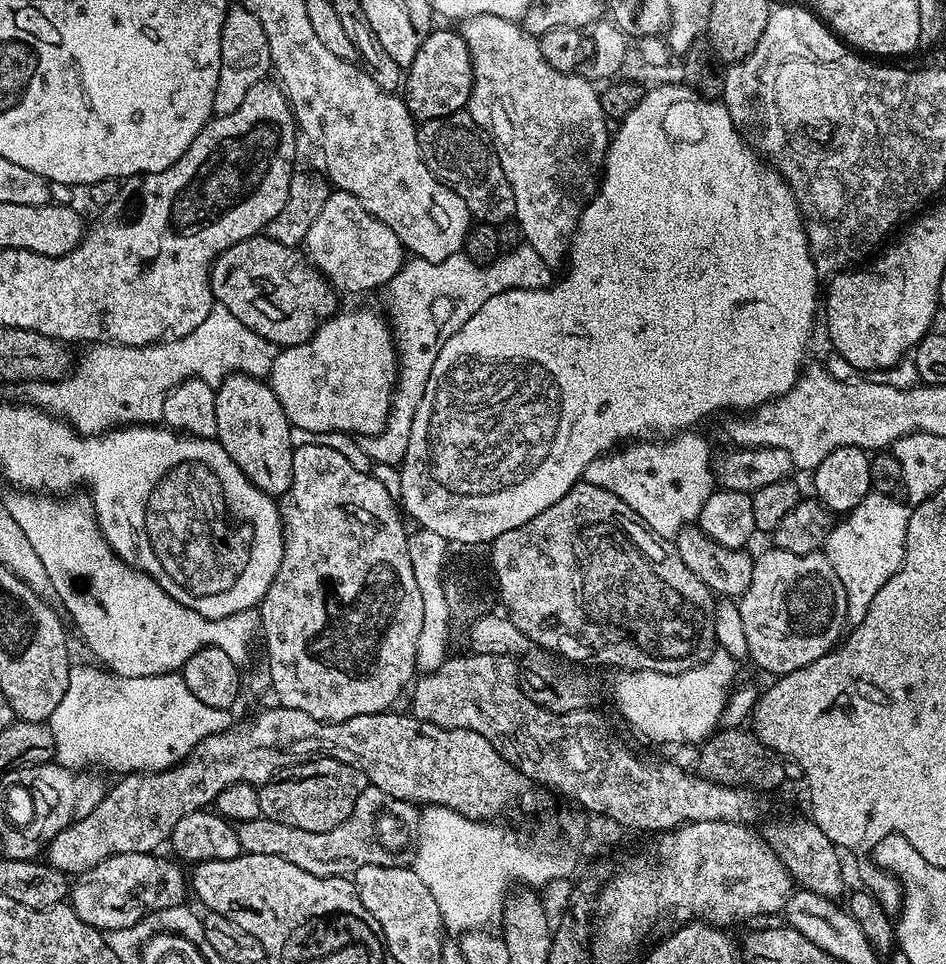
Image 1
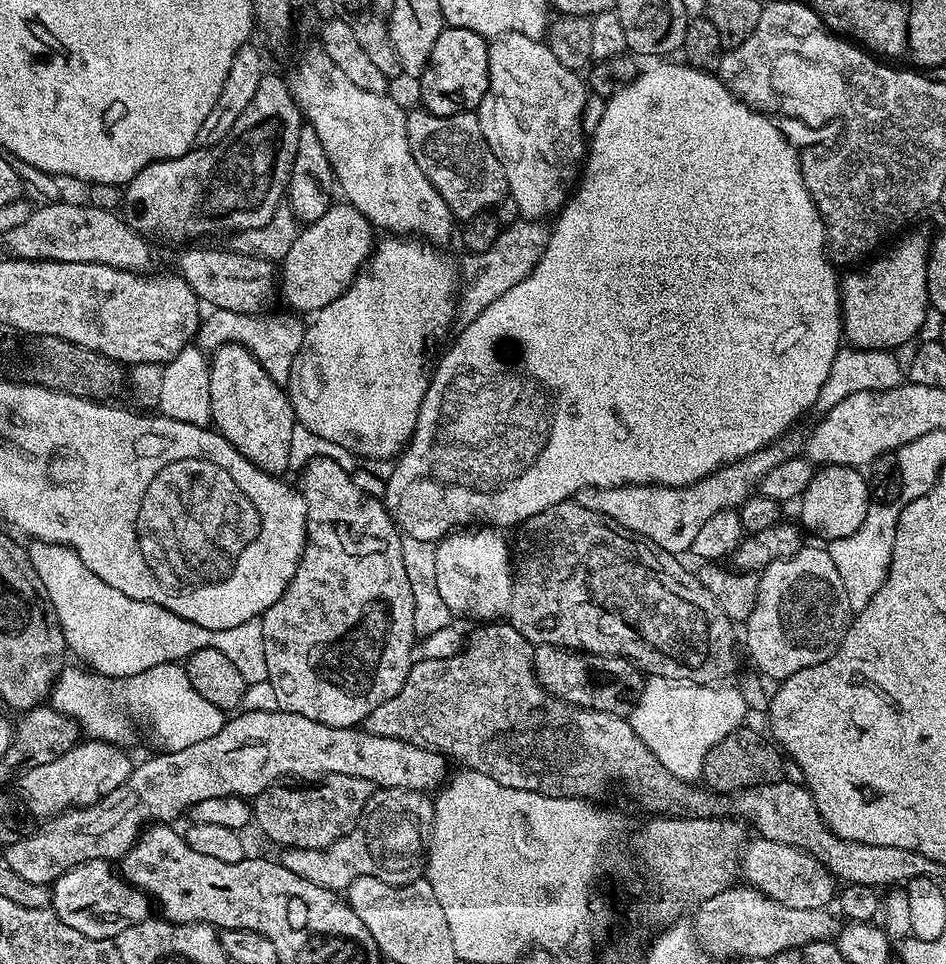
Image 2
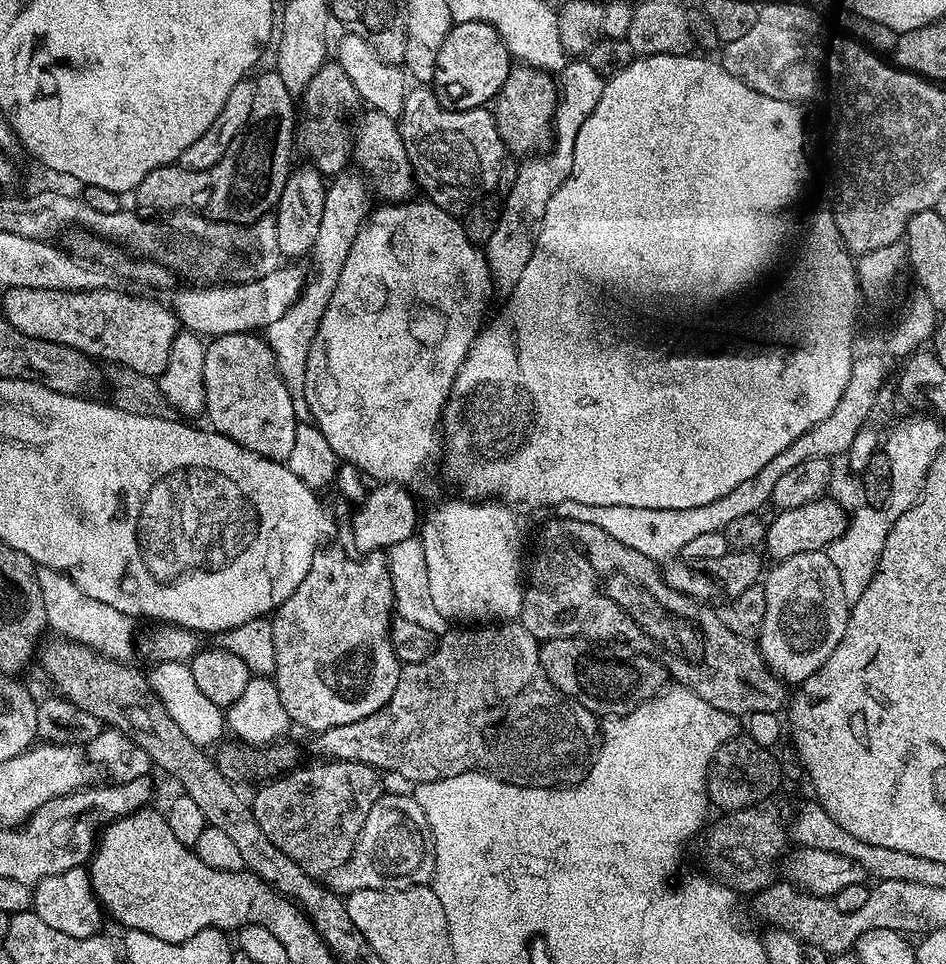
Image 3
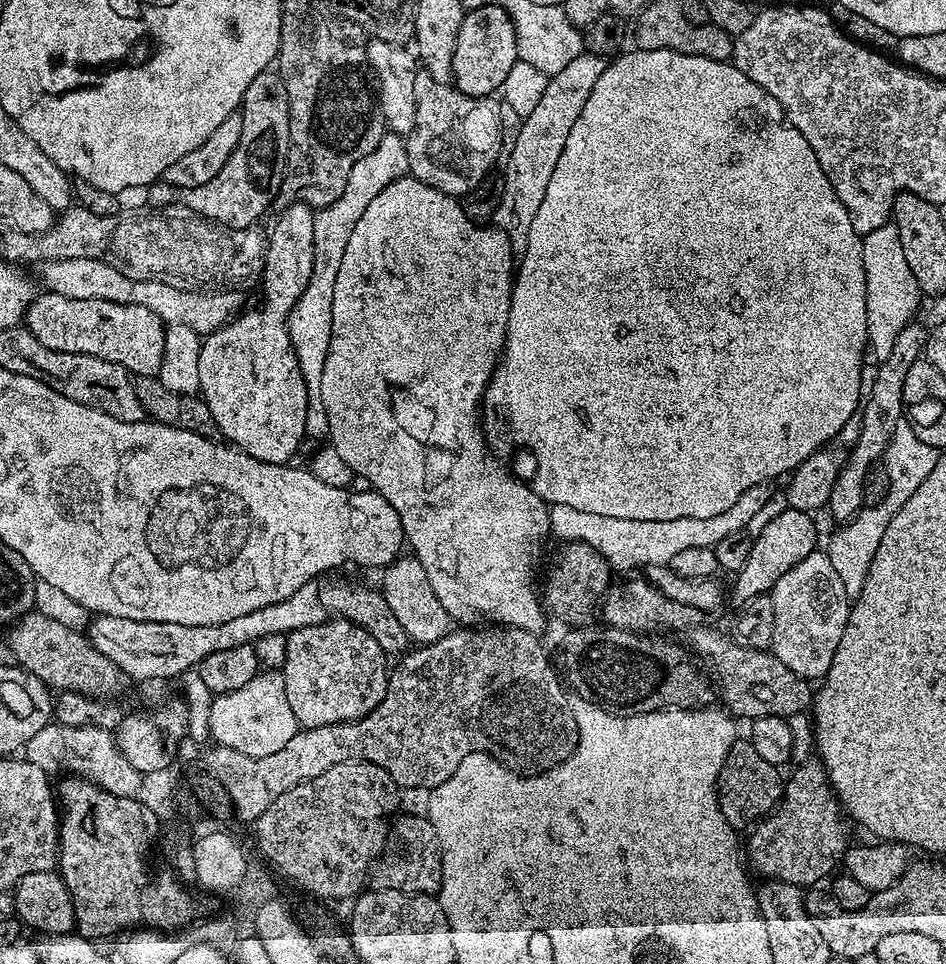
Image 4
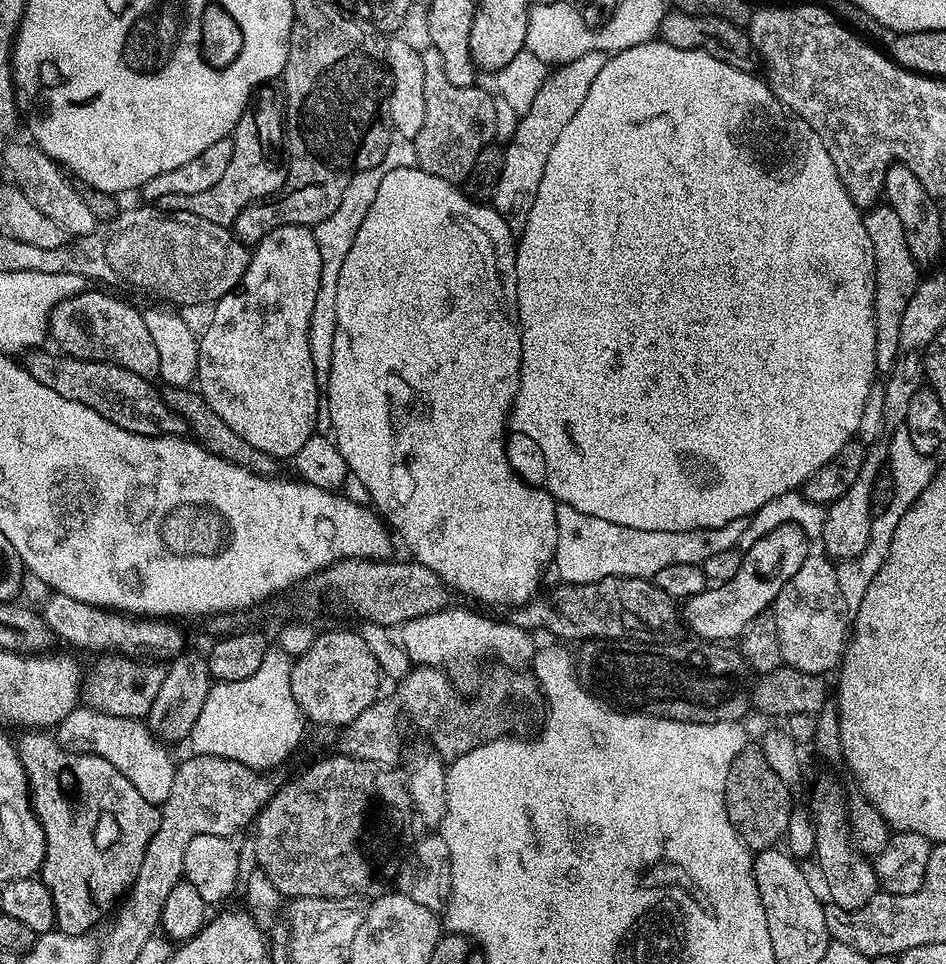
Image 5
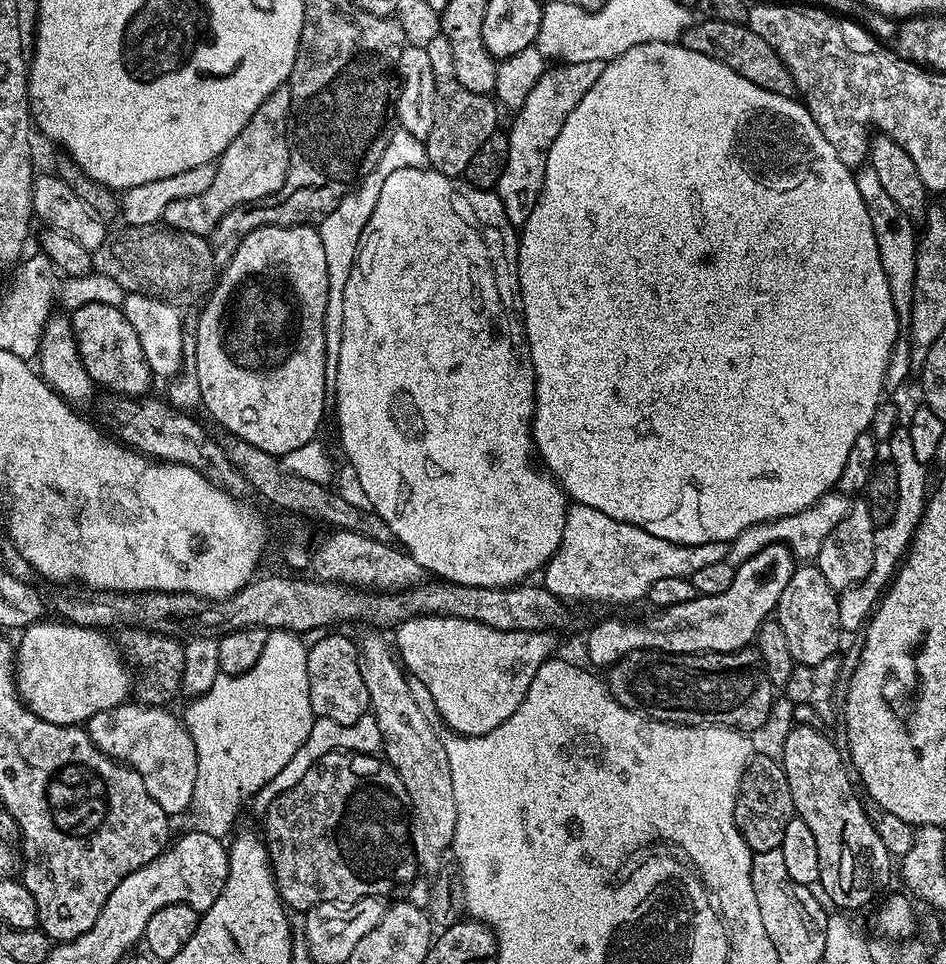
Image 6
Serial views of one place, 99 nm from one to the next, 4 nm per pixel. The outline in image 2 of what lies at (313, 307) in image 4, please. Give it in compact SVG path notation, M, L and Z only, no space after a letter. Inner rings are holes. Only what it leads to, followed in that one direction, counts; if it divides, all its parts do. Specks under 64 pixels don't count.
M221 308L209 311L209 313L209 316L207 313L203 317L200 326L199 347L205 350L215 350L224 344L242 346L246 350L250 350L250 354L254 354L254 358L258 358L262 370L266 370L266 374L270 374L270 378L274 378L276 384L287 385L292 360L298 354L304 341L305 325L303 323L299 324L298 321L292 320L287 324L280 316L264 316L265 314L235 312Z

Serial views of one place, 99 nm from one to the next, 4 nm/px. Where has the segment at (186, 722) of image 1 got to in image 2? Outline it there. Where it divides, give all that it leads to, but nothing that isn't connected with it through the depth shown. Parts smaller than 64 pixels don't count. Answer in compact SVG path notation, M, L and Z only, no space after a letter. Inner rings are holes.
M183 663L150 666L150 670L133 676L101 676L80 668L65 666L60 669L60 676L52 687L50 707L76 721L85 737L105 740L107 744L127 745L132 736L132 720L128 715L141 720L152 731L157 749L166 752L194 746L194 742L203 742L222 730L226 714L218 706L206 702L206 698L190 686L188 670Z

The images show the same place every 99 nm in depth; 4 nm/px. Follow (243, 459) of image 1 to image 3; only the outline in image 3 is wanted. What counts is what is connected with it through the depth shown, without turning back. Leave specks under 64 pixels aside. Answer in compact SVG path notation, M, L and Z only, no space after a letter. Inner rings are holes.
M251 332L226 334L217 336L205 347L206 366L204 367L204 385L206 386L206 402L204 412L213 429L221 432L226 438L234 441L239 448L250 450L267 460L287 462L290 450L294 450L294 434L298 417L296 417L297 401L290 398L286 390L286 382L282 382L280 372L276 368L276 359L270 350L268 341L263 335Z

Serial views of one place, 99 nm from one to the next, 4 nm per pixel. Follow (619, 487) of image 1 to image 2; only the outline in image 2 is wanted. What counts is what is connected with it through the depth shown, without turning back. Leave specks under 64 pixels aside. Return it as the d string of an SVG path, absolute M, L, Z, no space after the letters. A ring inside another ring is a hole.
M785 434L780 439L768 444L760 452L726 464L718 471L712 472L684 488L671 488L661 484L624 484L621 488L584 488L578 493L581 504L590 510L598 510L614 522L626 526L626 530L643 536L644 539L662 550L673 554L687 553L691 549L698 530L709 518L714 518L722 510L739 509L740 505L753 495L760 479L774 466L794 458L802 448L801 437Z

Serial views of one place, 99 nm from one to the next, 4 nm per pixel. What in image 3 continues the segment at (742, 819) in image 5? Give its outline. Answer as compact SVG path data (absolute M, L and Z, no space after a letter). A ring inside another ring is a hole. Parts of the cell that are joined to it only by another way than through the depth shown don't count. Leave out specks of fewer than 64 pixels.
M740 734L727 740L715 752L708 770L709 803L724 814L755 807L767 801L764 799L772 795L783 780L777 755L771 749L756 744L746 734Z

